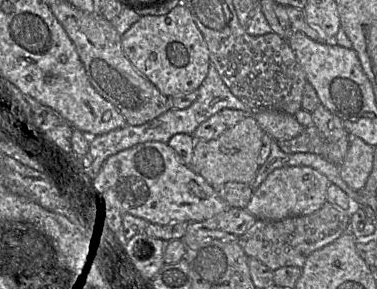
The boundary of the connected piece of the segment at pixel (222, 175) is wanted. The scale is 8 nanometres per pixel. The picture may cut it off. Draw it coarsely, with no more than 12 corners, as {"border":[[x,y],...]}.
{"border":[[248,115],[196,140],[191,168],[215,189],[251,184],[264,131]]}

